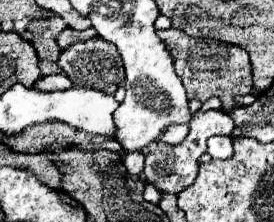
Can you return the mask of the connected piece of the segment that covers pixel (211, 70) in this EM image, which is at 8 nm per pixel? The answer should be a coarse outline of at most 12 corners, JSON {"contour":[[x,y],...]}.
{"contour":[[168,28],[166,44],[188,98],[222,98],[222,112],[252,92],[236,44]]}

